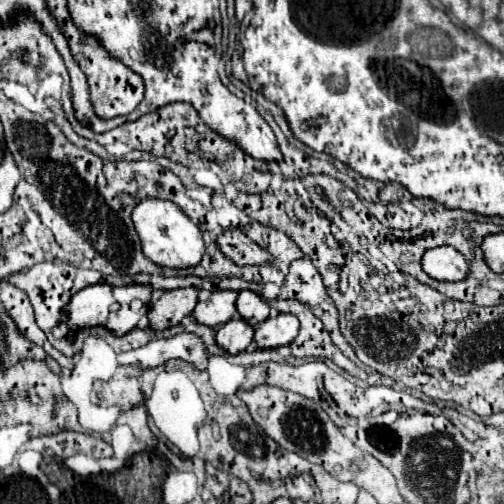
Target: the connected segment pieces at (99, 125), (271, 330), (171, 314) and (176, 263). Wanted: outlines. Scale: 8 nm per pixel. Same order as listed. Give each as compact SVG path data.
M92 115L92 131L94 131L94 133L110 131L110 129L114 129L114 127L118 127L118 125L122 125L122 123L124 123L124 117L116 117L116 119L104 121L104 119L96 119L96 115Z
M280 313L256 325L254 343L258 345L258 349L276 349L276 347L292 343L298 329L300 329L300 323L294 315Z
M194 287L164 291L162 297L148 307L150 329L164 331L172 325L178 325L186 315L192 313L192 307L196 307L198 303L196 297L198 297L198 289Z
M144 199L132 213L134 227L142 241L142 253L160 267L186 269L196 267L204 255L204 241L200 229L172 203L162 199Z

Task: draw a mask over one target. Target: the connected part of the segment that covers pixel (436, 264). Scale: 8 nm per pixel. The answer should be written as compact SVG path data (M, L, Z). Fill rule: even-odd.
M434 247L422 255L422 269L438 281L462 281L468 275L468 261L454 247Z

